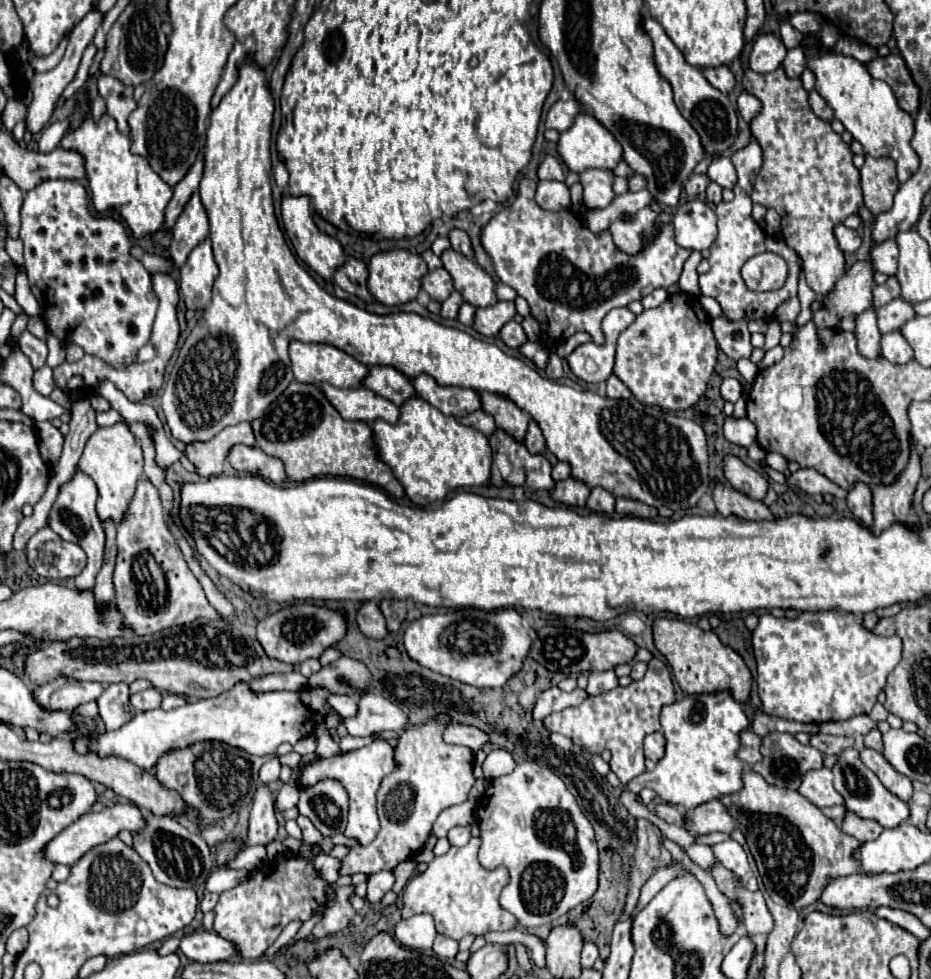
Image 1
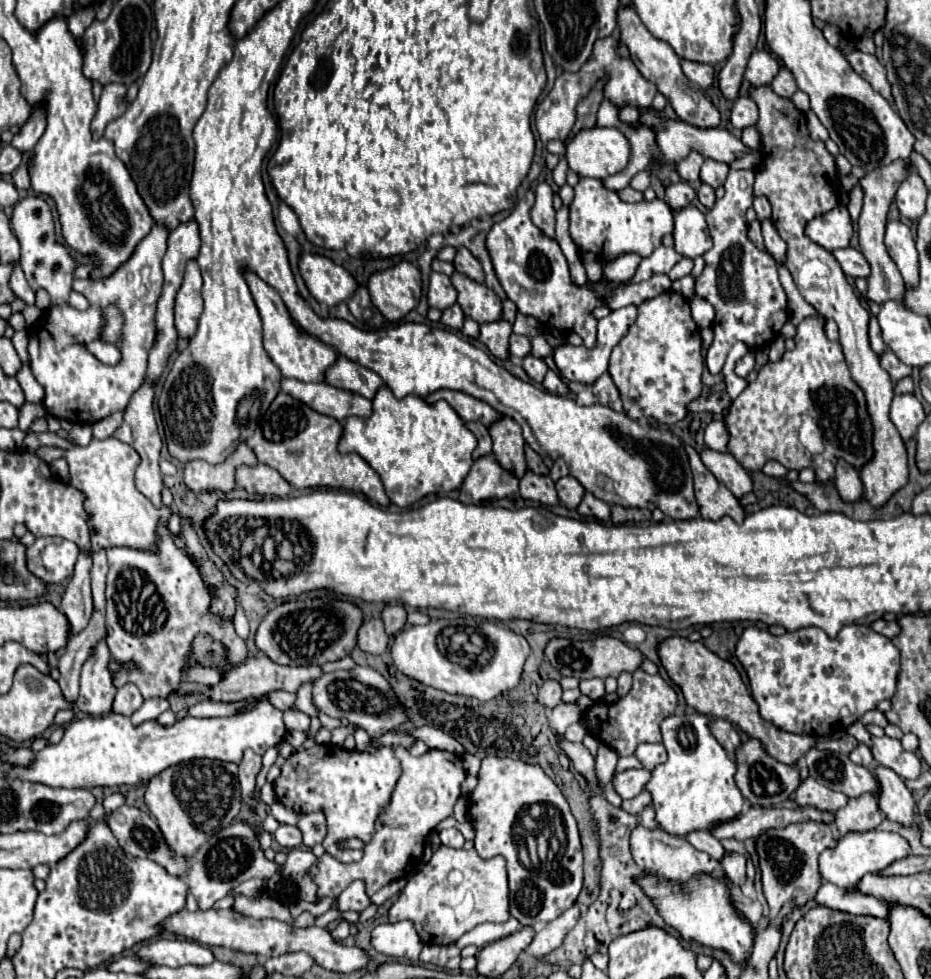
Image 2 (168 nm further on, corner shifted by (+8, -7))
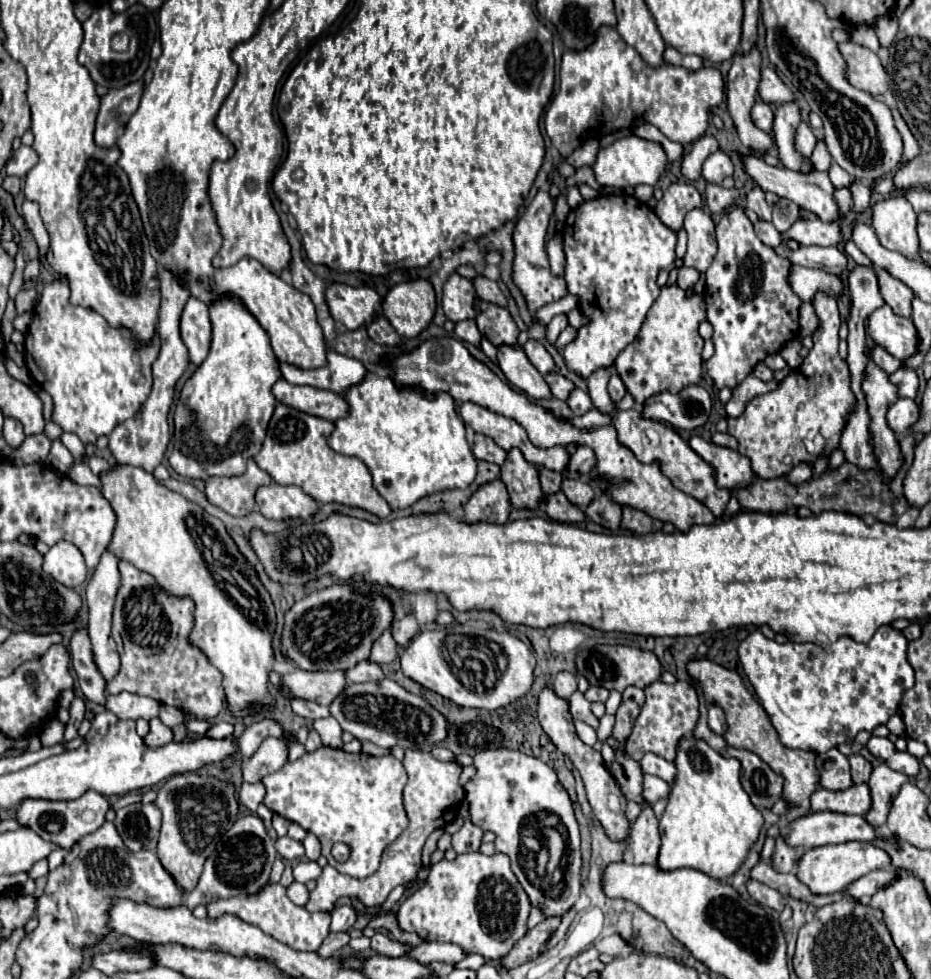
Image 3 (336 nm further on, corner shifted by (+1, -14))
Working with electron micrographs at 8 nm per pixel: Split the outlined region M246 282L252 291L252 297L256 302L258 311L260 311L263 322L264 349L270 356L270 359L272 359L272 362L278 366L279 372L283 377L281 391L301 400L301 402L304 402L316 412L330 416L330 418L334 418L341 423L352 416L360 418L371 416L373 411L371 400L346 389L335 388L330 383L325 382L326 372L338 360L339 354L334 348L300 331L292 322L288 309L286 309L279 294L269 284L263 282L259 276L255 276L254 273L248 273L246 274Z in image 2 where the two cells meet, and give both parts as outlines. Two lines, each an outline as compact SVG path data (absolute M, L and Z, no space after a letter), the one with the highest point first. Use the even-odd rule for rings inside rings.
M254 273L246 274L246 282L252 291L252 297L256 307L260 311L263 322L263 344L264 349L272 359L272 362L279 368L283 378L300 380L301 382L323 382L326 380L326 372L334 366L339 354L323 344L317 338L300 331L292 322L292 318L276 290L263 282Z
M283 378L281 391L341 423L352 416L368 418L373 411L372 402L368 398L346 389L335 388L325 381L306 383Z

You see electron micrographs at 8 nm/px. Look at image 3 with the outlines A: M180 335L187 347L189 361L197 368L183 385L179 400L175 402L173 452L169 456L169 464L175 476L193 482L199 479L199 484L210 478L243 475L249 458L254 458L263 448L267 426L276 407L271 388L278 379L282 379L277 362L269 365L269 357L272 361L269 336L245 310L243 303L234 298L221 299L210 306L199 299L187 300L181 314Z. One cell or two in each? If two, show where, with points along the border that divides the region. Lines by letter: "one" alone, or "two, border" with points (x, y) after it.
A: two, border (208, 306), (207, 310), (211, 325), (210, 348), (206, 357), (197, 368)

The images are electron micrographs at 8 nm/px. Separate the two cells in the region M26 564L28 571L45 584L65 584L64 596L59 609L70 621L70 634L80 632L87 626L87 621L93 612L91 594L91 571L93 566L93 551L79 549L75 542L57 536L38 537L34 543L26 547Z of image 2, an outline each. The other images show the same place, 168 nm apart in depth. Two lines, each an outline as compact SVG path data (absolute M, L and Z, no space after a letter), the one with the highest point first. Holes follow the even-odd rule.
M57 536L38 537L32 545L26 547L26 564L28 571L47 586L55 583L66 584L73 575L79 553L81 549L71 540Z
M81 549L75 563L75 570L65 584L64 596L59 609L70 621L70 634L80 632L87 626L93 612L91 594L91 571L93 551Z

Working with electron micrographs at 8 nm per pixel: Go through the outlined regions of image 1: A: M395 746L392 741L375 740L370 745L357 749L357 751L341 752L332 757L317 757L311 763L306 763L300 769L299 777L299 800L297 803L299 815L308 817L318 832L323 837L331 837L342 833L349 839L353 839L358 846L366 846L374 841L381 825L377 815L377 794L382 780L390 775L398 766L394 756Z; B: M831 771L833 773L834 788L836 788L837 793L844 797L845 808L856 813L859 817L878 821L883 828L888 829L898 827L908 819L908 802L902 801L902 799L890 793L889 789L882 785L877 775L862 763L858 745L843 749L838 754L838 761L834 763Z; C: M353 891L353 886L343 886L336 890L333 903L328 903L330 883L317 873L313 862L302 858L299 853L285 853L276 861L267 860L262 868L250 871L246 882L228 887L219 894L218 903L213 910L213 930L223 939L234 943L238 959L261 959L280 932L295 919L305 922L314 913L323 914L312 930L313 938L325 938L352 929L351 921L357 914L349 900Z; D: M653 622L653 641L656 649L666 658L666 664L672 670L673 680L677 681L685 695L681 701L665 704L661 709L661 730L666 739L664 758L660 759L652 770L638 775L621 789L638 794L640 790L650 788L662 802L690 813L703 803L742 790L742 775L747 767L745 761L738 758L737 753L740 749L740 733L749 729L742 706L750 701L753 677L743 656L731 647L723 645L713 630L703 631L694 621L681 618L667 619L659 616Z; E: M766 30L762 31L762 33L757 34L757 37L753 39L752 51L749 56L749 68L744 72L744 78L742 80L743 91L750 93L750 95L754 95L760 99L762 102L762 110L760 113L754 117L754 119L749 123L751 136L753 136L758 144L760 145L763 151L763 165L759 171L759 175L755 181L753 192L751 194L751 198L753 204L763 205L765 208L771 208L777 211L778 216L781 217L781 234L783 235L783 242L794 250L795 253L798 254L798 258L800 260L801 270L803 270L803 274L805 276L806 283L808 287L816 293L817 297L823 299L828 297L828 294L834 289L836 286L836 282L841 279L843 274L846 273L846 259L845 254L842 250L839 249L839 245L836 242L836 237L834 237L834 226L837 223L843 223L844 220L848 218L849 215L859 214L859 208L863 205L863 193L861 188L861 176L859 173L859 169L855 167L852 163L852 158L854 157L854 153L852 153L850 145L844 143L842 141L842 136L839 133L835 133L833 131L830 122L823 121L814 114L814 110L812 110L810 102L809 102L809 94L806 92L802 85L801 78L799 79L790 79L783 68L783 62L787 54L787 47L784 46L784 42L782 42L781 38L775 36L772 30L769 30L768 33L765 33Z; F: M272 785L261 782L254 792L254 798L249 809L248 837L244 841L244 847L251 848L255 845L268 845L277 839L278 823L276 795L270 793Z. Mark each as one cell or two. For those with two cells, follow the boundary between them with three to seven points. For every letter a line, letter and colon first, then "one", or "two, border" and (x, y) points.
A: two, border (301, 788), (325, 778), (334, 778), (341, 785), (348, 799), (343, 834)
B: one
C: one
D: two, border (685, 694), (712, 693), (727, 690), (742, 704)
E: two, border (782, 66), (780, 65), (772, 71), (762, 73), (750, 70)
F: one

